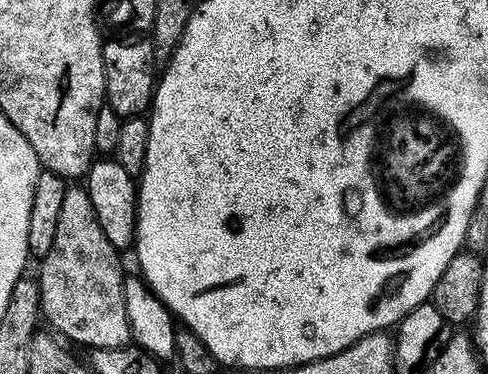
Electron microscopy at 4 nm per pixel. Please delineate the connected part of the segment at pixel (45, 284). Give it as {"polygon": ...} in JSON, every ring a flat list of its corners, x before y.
{"polygon":[[67,185,52,249,40,259,42,267,36,273,40,314,55,335,90,350,120,350,131,341,128,312,124,308,126,278,118,258,120,251,104,236,85,185]]}

